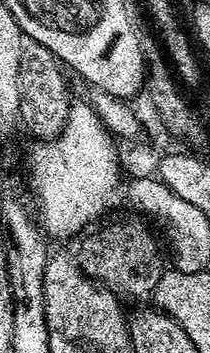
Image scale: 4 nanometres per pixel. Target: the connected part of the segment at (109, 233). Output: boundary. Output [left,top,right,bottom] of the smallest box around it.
[76,221,164,303]

